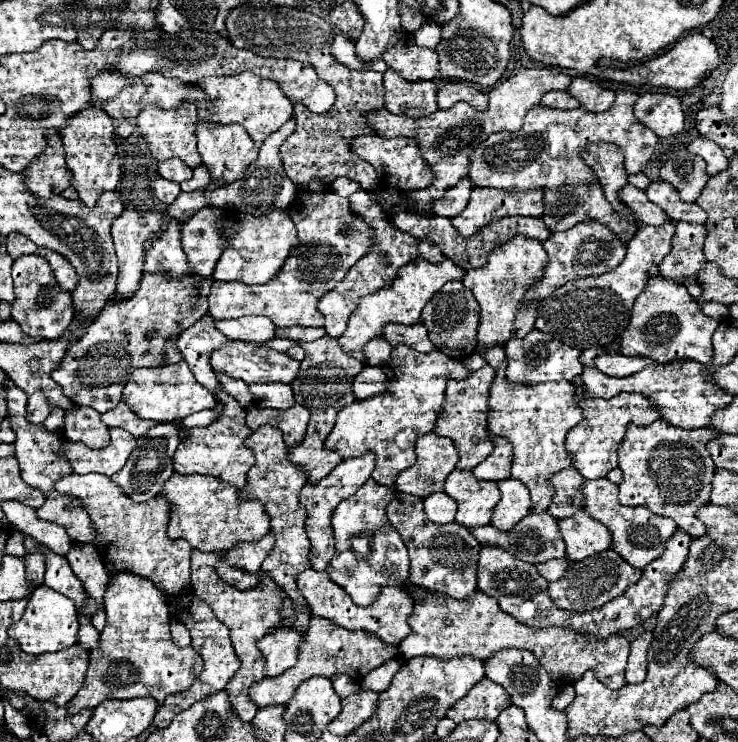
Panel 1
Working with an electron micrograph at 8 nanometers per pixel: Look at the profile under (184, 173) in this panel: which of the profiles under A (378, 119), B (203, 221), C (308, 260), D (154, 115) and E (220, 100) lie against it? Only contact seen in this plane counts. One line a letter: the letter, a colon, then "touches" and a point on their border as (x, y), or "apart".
A: apart
B: apart
C: apart
D: touches (178, 158)
E: apart

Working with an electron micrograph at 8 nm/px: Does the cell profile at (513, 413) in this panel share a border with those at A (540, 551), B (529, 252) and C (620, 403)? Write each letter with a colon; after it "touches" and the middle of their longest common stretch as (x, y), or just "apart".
A: touches (539, 512)
B: touches (491, 346)
C: touches (571, 429)

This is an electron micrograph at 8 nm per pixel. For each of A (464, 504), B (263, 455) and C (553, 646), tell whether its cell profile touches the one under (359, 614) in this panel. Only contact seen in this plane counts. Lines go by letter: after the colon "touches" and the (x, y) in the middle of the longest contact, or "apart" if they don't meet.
A: apart
B: touches (299, 589)
C: touches (408, 623)

